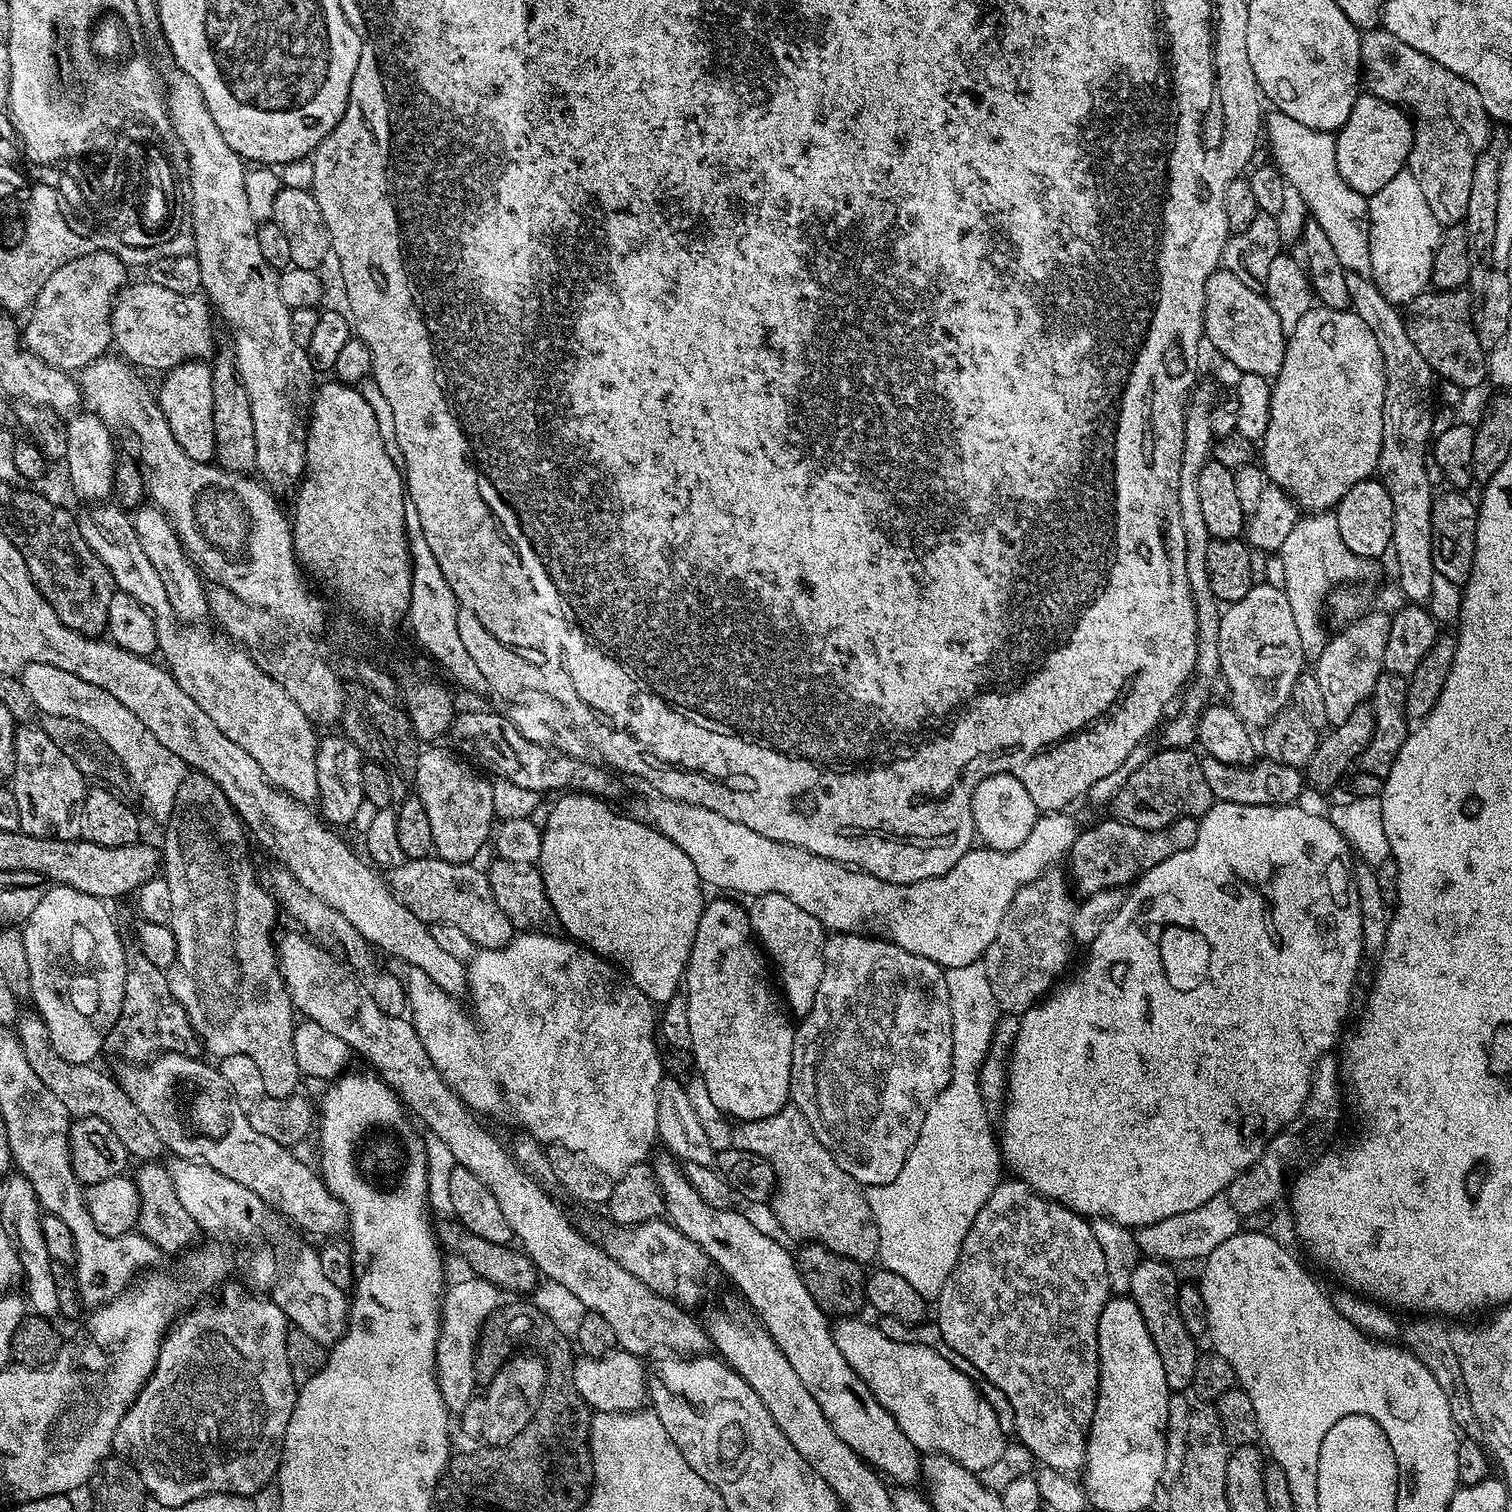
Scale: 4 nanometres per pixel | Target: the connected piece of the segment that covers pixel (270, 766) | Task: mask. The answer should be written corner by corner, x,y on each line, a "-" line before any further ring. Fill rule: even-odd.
96,502
85,508
88,509
84,513
79,513
78,523
86,546
90,546
102,566
110,570
117,589
130,594
130,598
134,598
151,614
158,634
159,655
164,655
163,663
178,686
182,686
182,690
186,690
186,694
190,694
190,698
194,698
194,702
198,702
198,706
202,706
202,710
210,714
210,722
214,722
214,726
218,726
218,730
222,730
222,734
226,734
230,742
238,742
238,746
242,746
242,750
246,750
246,754
250,754
250,758
254,758
254,762
262,766
262,774
266,774
274,787
281,788
287,796
292,796
302,804
311,805
320,794
316,777
318,732
312,721
306,718
306,714
302,714
298,702
294,702
294,698
290,698
290,694
286,694
286,690
282,690
282,686
278,686
274,678
267,676
257,666
247,648
229,642
223,635
215,636
210,629
203,628
203,623
181,622
176,619
170,598
166,598
166,589
162,587
150,558
146,558
142,551
142,542
138,542
131,515
119,503

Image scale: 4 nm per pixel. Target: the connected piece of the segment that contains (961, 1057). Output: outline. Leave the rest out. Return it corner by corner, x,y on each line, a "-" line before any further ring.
983,963
949,968
944,977
952,1015
952,1077
946,1090
930,1102
918,1142
910,1150
902,1170
898,1170
898,1178
889,1184
871,1185
866,1192
872,1217
878,1226
879,1263
898,1274
898,1278
906,1278
917,1294
925,1298
939,1297
942,1286
946,1286
946,1278
950,1278
958,1262
962,1242
978,1210
986,1206
986,1198
994,1194
1002,1179
1000,1146
997,1137
988,1133
990,1117
984,1110
980,1093
980,1066
989,1059
991,1052
988,1051
993,1051
992,1034
1002,1009
994,998
994,990
990,990
990,978
986,978

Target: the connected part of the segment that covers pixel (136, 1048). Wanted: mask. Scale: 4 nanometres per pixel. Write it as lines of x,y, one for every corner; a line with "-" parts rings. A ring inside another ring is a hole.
138,946
125,947
124,957
126,986
122,1010
108,1034
107,1047
112,1047
124,1062
148,1062
165,1052
195,1053
198,1037
186,1018
186,1012
171,993
165,969
154,966

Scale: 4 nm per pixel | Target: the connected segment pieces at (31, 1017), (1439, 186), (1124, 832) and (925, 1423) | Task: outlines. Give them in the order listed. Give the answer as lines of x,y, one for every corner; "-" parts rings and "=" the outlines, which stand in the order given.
24,1007
17,1011
14,1035
20,1040
22,1054
26,1054
26,1062
30,1062
34,1074
38,1074
38,1078
42,1078
42,1086
46,1086
46,1090
50,1090
50,1094
54,1094
54,1098
58,1098
58,1102
62,1102
62,1106
66,1106
69,1117
102,1118
102,1122
106,1122
106,1126
110,1126
110,1130
114,1130
118,1142
122,1142
122,1146
126,1146
129,1157
136,1159
137,1156
137,1161
140,1162
159,1161
160,1155
165,1155
166,1152
162,1138
158,1138
158,1130
154,1130
154,1126
150,1126
146,1114
142,1114
142,1110
138,1110
138,1106
134,1106
130,1094
126,1094
126,1090
122,1090
119,1079
112,1077
111,1080
102,1069
96,1068
95,1063
66,1062
66,1058
62,1058
58,1054
58,1050
54,1050
48,1037
46,1022
39,1012
33,1007
=
1382,26
1365,31
1361,35
1360,66
1363,87
1371,95
1391,104
1398,104
1410,113
1414,127
1412,149
1406,165
1407,171
1412,172
1418,186
1422,186
1422,194
1426,194
1426,202
1430,205
1430,210
1434,210
1434,218
1438,218
1440,225
1459,225
1466,215
1466,202
1470,202
1470,178
1474,178
1474,166
1481,154
1489,147
1490,117
1482,106
1482,98
1478,90
1458,74
1446,70
1446,66
1434,62
1434,58
1426,58
1422,50
1414,50
1414,46
1406,46
1406,42
1394,38
1394,34
1390,34
=
1179,816
1177,820
1170,822
1170,826
1162,826
1162,830
1142,830
1115,818
1107,819
1093,828
1084,828
1070,851
1071,879
1074,881
1075,891
1084,892
1080,894
1085,897
1107,888
1124,888
1158,866
1158,862
1166,862
1166,858
1171,858
1173,854
1190,850
1190,846
1194,846
1194,841
1198,838
1200,825
1195,816
=
844,1318
832,1329
832,1337
842,1350
842,1358
850,1362
850,1366
866,1382
866,1386
878,1398
878,1402
898,1422
902,1434
910,1438
910,1442
921,1453
949,1456
963,1468
977,1474
986,1466
994,1466
1006,1447
1006,1434
1000,1429
995,1407
980,1397
978,1389
972,1385
967,1371
959,1372
943,1351
927,1348
924,1344
907,1344
894,1342
894,1338
886,1338
875,1323
867,1324
861,1318

